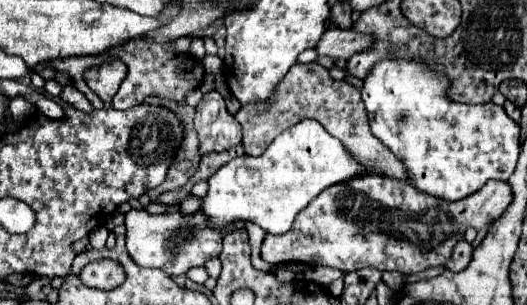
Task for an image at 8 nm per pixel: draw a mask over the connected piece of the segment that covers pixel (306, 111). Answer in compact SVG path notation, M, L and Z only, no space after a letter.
M318 63L294 65L288 71L286 79L282 79L282 83L278 85L278 91L274 91L274 103L266 103L266 107L262 107L262 103L242 105L242 109L236 113L236 119L242 123L242 131L244 131L242 145L244 145L246 153L262 155L266 151L266 147L284 129L292 127L294 123L302 121L304 117L312 117L312 119L320 121L324 125L324 129L330 135L334 135L336 139L340 139L342 145L346 147L346 151L352 153L358 159L358 163L362 163L368 171L410 183L410 175L406 175L406 167L402 167L402 161L394 159L394 155L388 151L388 147L382 145L382 141L378 141L372 135L372 131L368 127L368 119L366 119L366 109L364 109L364 103L360 97L360 89L346 81L332 79L328 75L328 69L324 69Z

